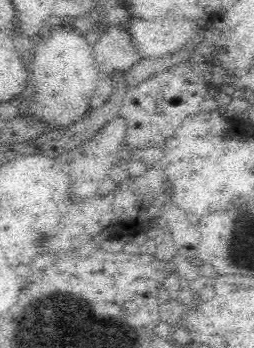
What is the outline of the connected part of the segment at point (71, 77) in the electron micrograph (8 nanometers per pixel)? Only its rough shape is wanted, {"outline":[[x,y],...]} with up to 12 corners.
{"outline":[[67,23],[37,43],[29,115],[65,129],[92,111],[100,71]]}

